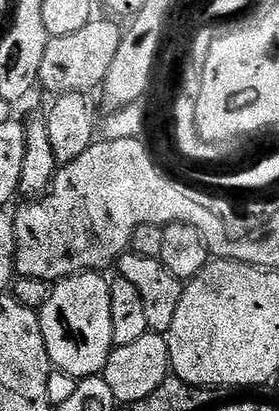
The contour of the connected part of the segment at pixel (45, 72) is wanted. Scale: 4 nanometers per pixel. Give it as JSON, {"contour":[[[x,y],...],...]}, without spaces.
{"contour":[[[95,17],[83,29],[75,29],[75,33],[55,35],[50,38],[47,53],[43,53],[43,65],[39,65],[39,83],[50,91],[50,96],[67,93],[96,92],[102,86],[111,61],[118,52],[123,31],[115,24],[108,23],[101,17]]]}

